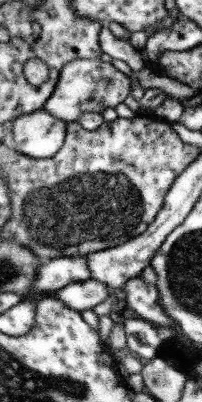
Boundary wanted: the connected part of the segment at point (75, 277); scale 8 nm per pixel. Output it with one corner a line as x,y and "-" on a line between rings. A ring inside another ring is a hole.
59,257
44,261
40,266
37,269
37,279
29,289
29,298
35,294
58,291
74,282
85,282
91,278
86,257

